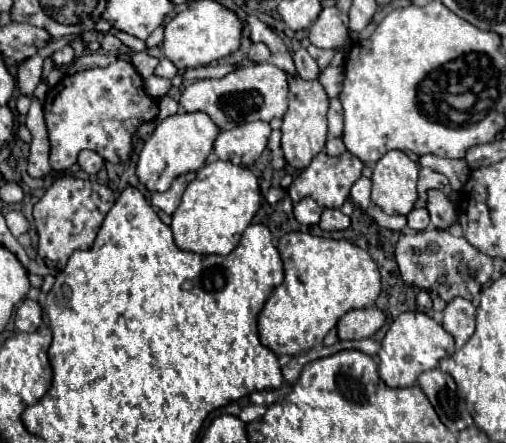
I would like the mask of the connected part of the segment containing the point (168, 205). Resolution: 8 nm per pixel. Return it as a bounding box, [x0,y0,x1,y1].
[152,177,186,215]

